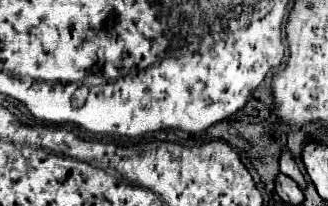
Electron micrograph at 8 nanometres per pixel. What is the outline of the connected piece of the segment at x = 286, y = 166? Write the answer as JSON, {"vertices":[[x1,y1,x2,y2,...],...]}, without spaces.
{"vertices":[[282,152,282,156,280,156,280,172,286,174,286,176,290,176,302,190,306,190,306,180,300,174,300,170,298,170,294,158,290,156,290,152]]}

